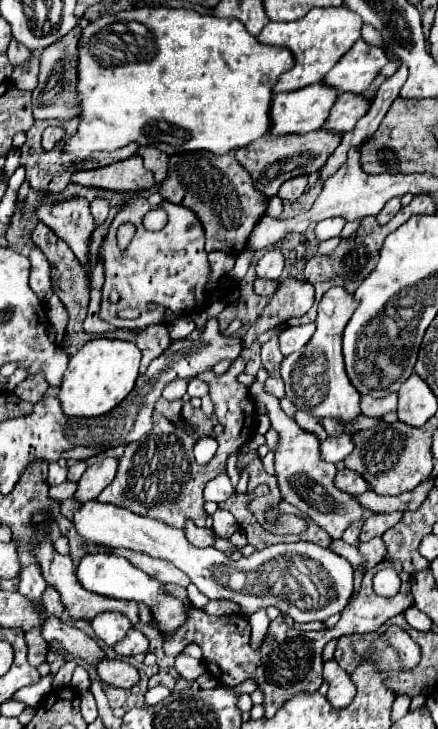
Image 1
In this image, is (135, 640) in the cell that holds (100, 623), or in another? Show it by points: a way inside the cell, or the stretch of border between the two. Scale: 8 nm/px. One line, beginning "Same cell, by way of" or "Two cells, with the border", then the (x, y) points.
Two cells, with the border (113, 647), (114, 645), (117, 645), (120, 641), (122, 641), (122, 639), (126, 637), (126, 635), (130, 632), (130, 629), (133, 628)

